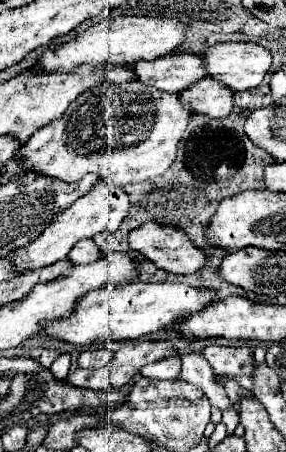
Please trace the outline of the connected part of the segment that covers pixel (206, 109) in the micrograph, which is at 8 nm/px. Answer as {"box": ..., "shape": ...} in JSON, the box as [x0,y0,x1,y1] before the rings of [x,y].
{"box":[179,77,233,117],"shape":[[[203,77],[189,89],[179,93],[183,103],[189,103],[195,113],[209,117],[229,117],[233,111],[233,91],[215,79]]]}

